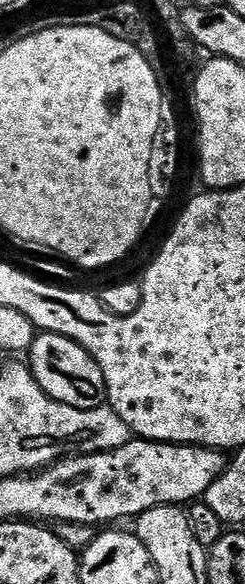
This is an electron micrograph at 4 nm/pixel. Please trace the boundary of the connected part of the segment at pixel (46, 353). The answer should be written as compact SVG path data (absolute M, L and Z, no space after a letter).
M54 332L39 333L28 353L30 371L49 397L54 401L76 409L88 410L103 407L107 403L107 384L100 366L78 343Z

